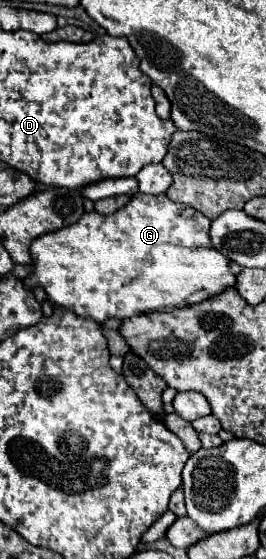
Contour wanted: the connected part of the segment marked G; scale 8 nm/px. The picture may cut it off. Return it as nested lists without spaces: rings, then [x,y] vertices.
[[[138,193],[114,215],[104,217],[96,211],[84,213],[78,223],[36,237],[30,247],[32,275],[24,279],[24,285],[30,291],[34,287],[44,287],[54,305],[68,307],[76,315],[92,317],[98,323],[104,323],[110,317],[126,319],[140,313],[172,311],[194,305],[236,283],[228,259],[212,247],[208,229],[210,221],[200,211],[172,203],[166,195]]]

